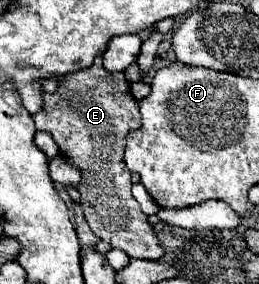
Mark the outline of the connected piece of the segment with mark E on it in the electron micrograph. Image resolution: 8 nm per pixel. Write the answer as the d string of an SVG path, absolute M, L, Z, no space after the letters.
M97 57L91 67L69 73L59 83L55 93L43 95L45 105L33 115L33 121L37 131L47 131L61 155L81 171L81 183L77 187L81 195L79 205L91 231L111 247L125 251L131 259L161 259L165 251L147 215L131 195L131 171L123 161L127 135L141 127L139 103L131 95L129 81L123 73L105 71L101 57Z

